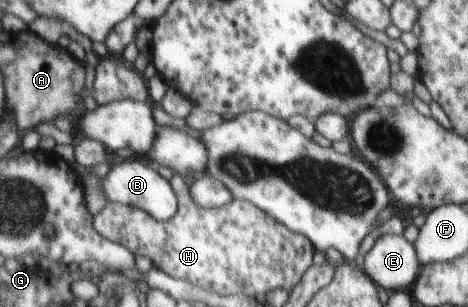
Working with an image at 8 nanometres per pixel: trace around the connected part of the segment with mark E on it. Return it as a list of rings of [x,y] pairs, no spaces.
[[[379,234],[370,249],[363,253],[362,269],[370,281],[384,291],[402,291],[418,276],[418,259],[414,247],[400,235]]]

